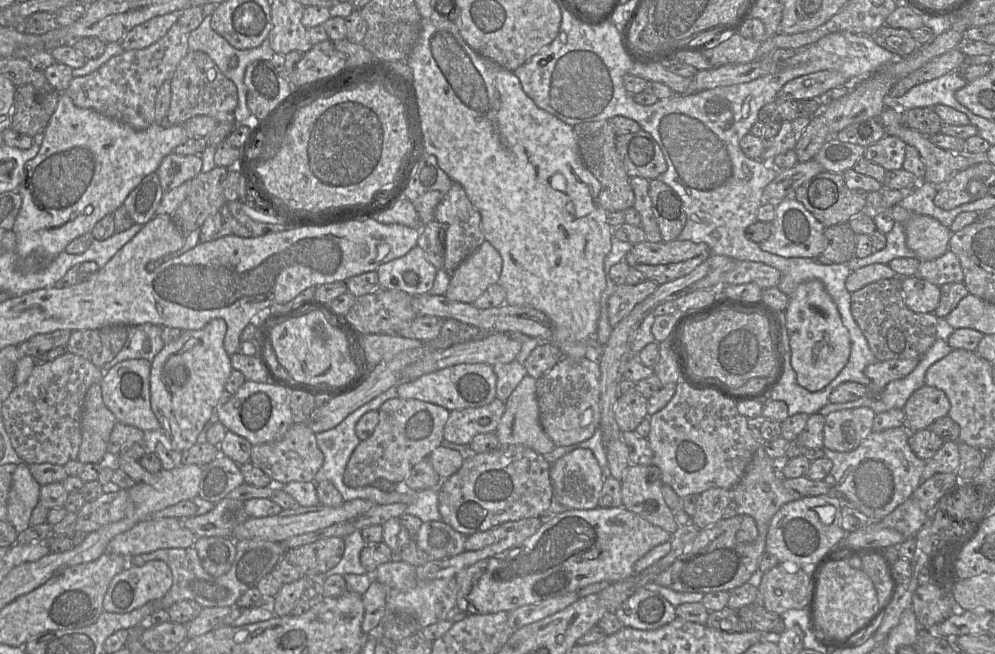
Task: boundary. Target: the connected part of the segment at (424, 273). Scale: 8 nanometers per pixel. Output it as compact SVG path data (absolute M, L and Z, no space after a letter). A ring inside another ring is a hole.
M416 245L406 255L380 265L376 272L382 289L401 290L413 296L429 294L437 269Z

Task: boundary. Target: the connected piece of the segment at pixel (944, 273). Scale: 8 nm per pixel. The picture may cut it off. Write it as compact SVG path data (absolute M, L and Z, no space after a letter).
M950 249L934 260L921 261L915 276L940 287L948 283L964 282L960 260Z

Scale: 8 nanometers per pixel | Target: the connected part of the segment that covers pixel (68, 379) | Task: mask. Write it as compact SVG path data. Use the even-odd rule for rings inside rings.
M68 351L52 361L36 363L27 381L16 385L2 402L4 428L23 462L64 466L78 459L85 396L92 384L101 383L103 375L92 362Z

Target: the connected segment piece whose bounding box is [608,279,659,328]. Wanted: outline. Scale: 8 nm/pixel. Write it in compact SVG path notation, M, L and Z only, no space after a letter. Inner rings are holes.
M647 279L637 285L617 285L608 300L610 325L614 328L638 303L651 295L658 286L656 282Z

